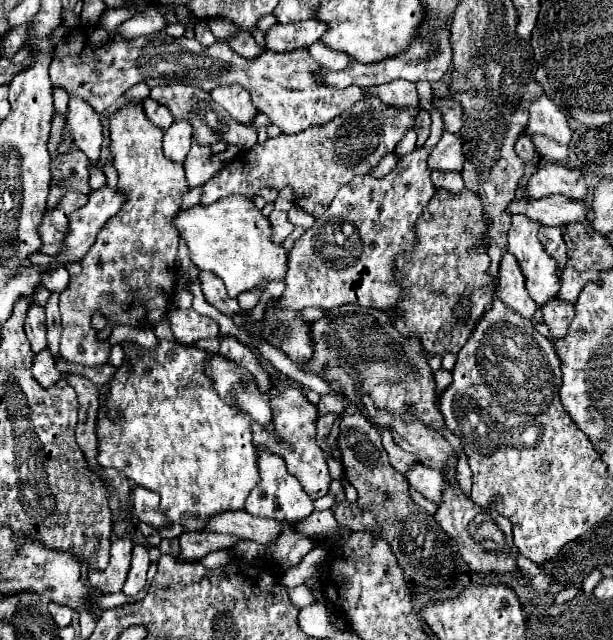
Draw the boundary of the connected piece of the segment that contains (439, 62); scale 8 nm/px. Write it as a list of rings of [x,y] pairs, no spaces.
[[[444,29],[442,33],[438,35],[430,35],[426,39],[422,37],[416,37],[410,47],[404,51],[404,55],[396,55],[396,57],[390,57],[390,59],[384,59],[380,63],[372,63],[372,65],[362,65],[358,61],[350,61],[350,65],[344,69],[344,71],[322,71],[320,73],[320,79],[324,83],[328,83],[330,87],[348,87],[348,85],[360,85],[360,87],[370,87],[370,85],[382,85],[382,83],[388,83],[388,81],[394,81],[394,79],[406,79],[406,81],[420,81],[420,79],[426,79],[426,81],[438,81],[444,71],[448,69],[450,65],[450,59],[452,59],[452,49],[450,49],[450,31]]]

